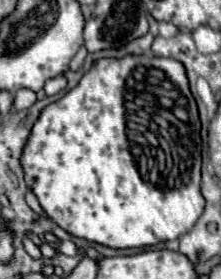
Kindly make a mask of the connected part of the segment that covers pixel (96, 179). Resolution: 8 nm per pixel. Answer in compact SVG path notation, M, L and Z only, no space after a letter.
M125 55L121 59L103 57L93 63L93 67L79 79L79 83L71 91L67 91L59 101L49 103L39 113L39 119L35 121L35 125L31 129L27 145L23 147L21 167L25 173L27 187L37 195L37 199L39 199L41 207L45 209L45 213L49 215L49 219L55 221L59 227L63 227L67 233L93 241L93 243L99 243L99 245L113 247L113 249L147 247L147 245L157 245L159 241L169 241L169 239L181 237L195 225L195 221L203 213L205 199L201 195L201 135L199 133L201 133L199 111L197 111L197 103L191 95L189 79L187 79L183 63L179 63L177 59L169 59L169 57L147 57L147 55Z

